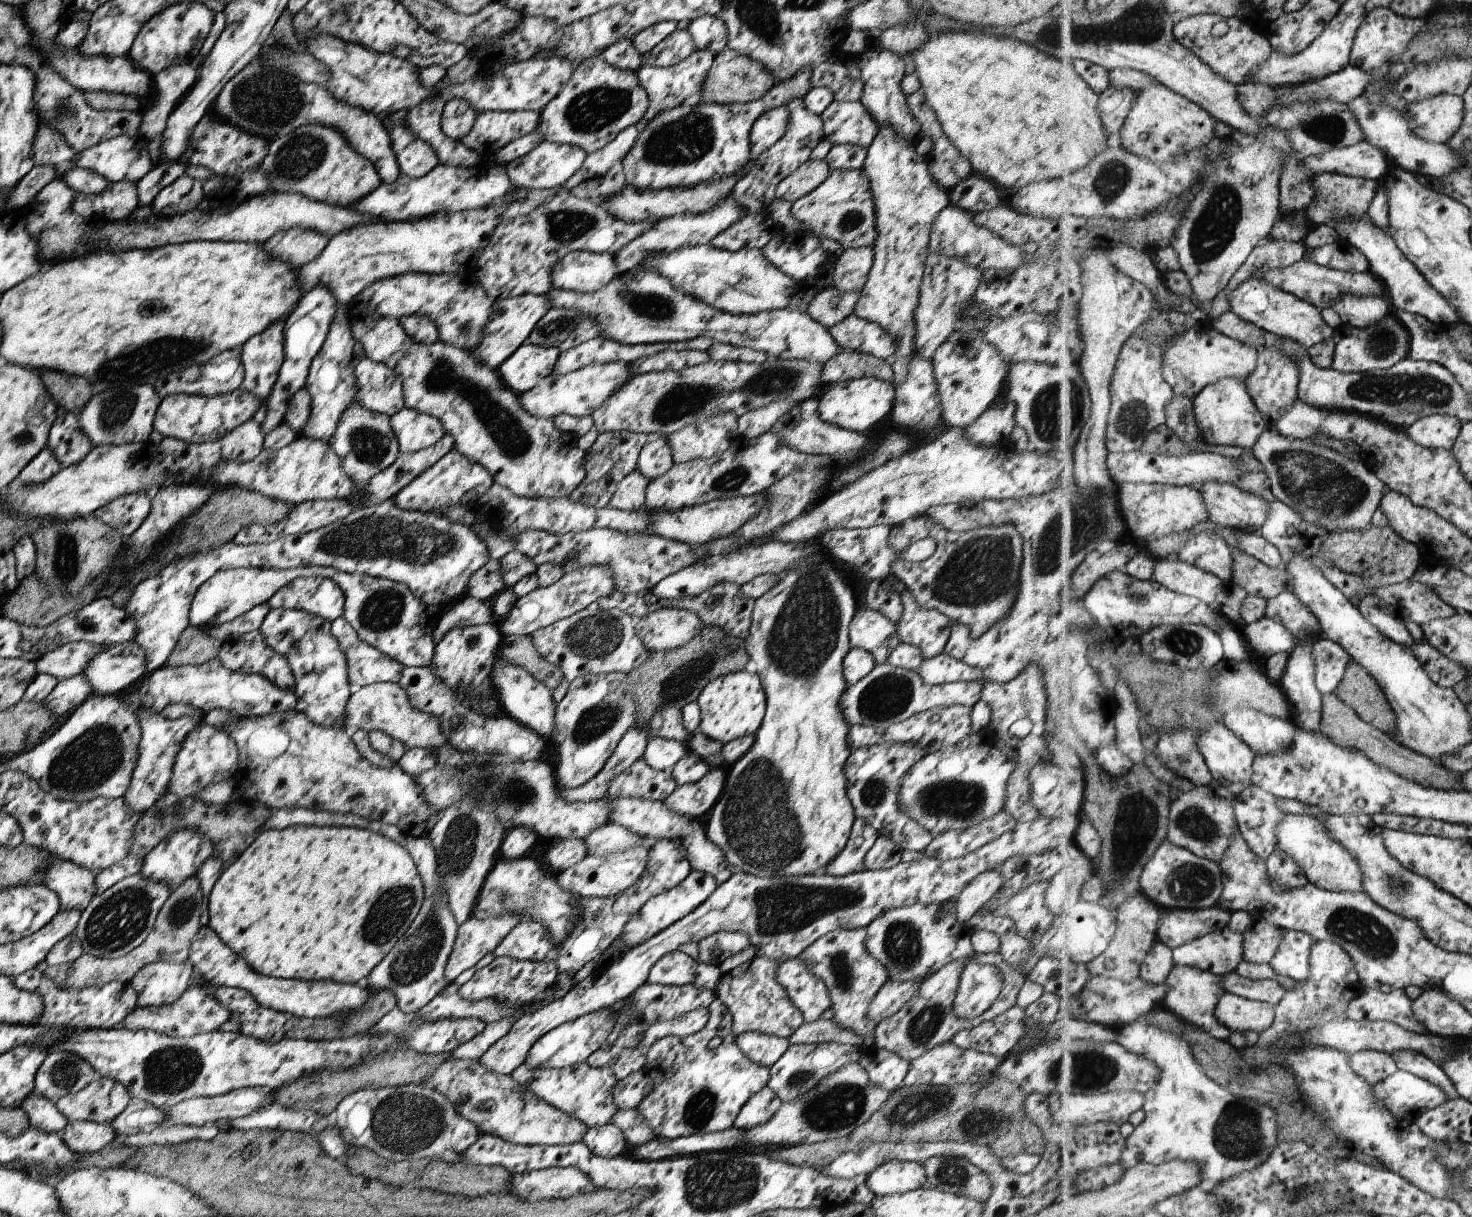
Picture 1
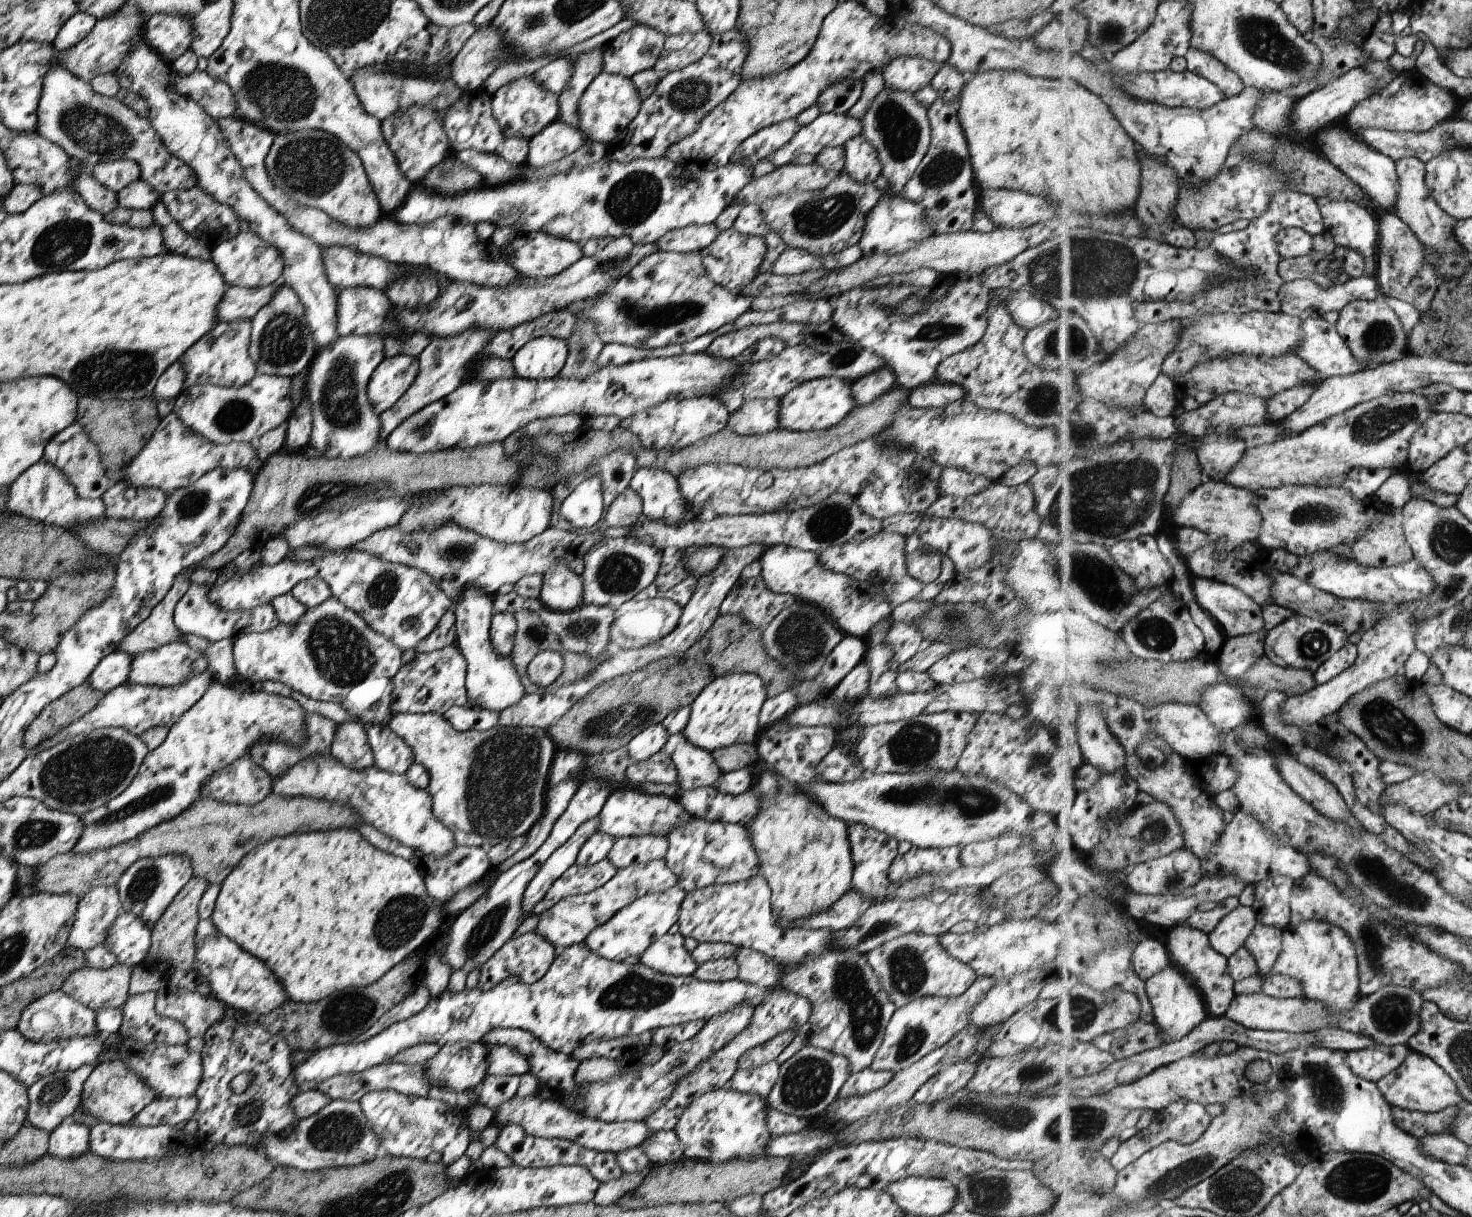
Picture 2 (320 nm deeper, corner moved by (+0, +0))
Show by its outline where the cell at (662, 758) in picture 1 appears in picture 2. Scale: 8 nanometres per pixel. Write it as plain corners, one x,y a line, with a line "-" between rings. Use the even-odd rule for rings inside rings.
661,723
647,726
633,735
633,738
623,746
630,762
641,762
655,754
667,740
668,734

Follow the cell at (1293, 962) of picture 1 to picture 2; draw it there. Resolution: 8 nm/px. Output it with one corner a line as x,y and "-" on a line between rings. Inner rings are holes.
1258,922
1244,946
1254,954
1261,976
1267,977
1283,954
1284,929

